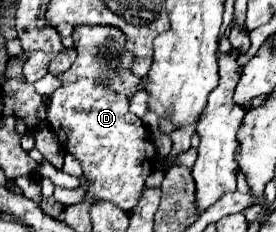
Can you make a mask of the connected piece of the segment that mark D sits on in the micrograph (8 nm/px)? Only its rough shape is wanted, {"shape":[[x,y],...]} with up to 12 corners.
{"shape":[[74,28],[48,126],[84,200],[138,204],[158,154],[118,28]]}

